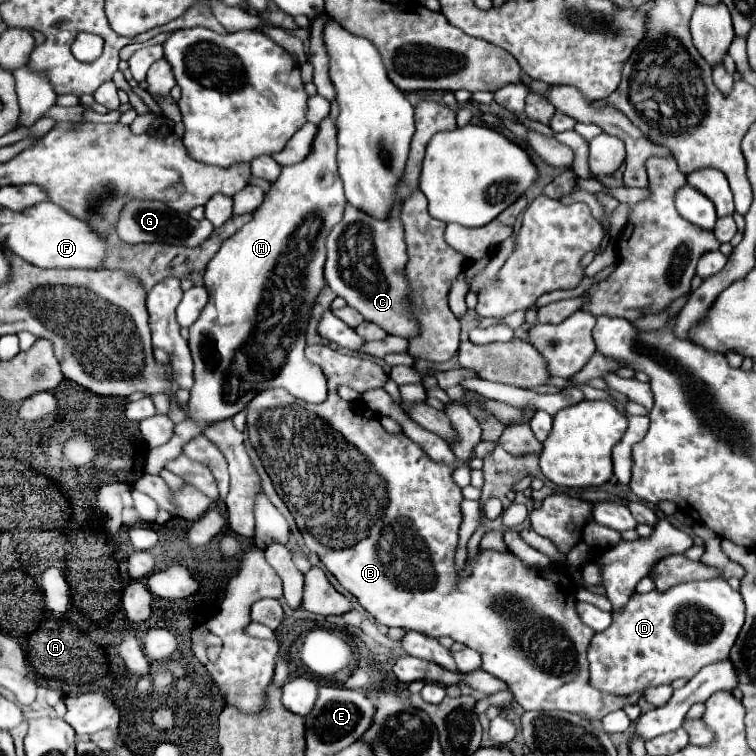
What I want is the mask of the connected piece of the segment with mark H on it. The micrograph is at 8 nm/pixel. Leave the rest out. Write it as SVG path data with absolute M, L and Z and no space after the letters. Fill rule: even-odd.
M331 119L321 121L313 153L297 163L281 169L279 179L265 193L263 205L253 213L253 221L239 229L233 237L223 241L217 257L213 257L205 271L205 287L209 291L209 303L201 311L201 317L189 327L189 349L195 363L195 385L188 401L187 418L175 427L173 439L149 453L145 471L159 475L165 461L177 457L185 444L203 432L205 425L221 419L229 419L243 411L249 401L269 389L283 387L297 399L309 403L321 403L327 397L327 381L317 365L305 359L305 327L309 309L325 287L323 263L325 263L325 239L335 223L343 217L345 195L343 183L337 173L337 129Z

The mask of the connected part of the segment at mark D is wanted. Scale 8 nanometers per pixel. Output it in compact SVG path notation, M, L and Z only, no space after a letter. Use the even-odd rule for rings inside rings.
M711 579L711 581L691 581L691 583L681 583L681 585L675 585L671 587L669 591L665 593L659 593L659 591L651 591L651 593L633 593L629 603L621 609L621 611L613 611L613 623L609 625L609 629L601 631L601 633L595 633L593 639L591 639L591 645L587 649L587 657L591 661L591 685L603 693L611 693L611 695L619 695L619 697L629 697L633 693L639 693L643 695L645 689L649 687L657 687L657 685L671 685L675 679L691 679L701 667L705 665L711 665L711 663L717 663L717 661L723 661L727 655L729 655L729 649L733 647L741 627L743 627L743 621L745 621L745 603L741 599L741 593L731 589L729 583L725 579Z

